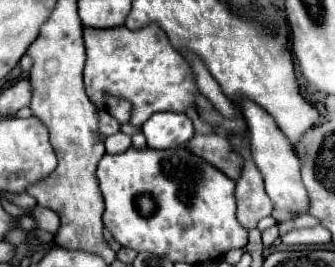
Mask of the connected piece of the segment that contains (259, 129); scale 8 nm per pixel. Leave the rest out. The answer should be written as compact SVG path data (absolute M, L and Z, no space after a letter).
M240 99L238 107L240 107L240 111L246 119L246 125L248 125L250 145L252 145L252 155L254 155L256 167L260 169L260 173L264 177L268 197L274 201L272 217L278 223L286 221L286 219L292 219L292 217L298 217L308 207L306 189L304 189L302 179L300 179L300 159L298 159L298 155L294 153L288 137L278 129L278 125L270 117L270 113L266 113L266 109L262 109L258 103L254 103L250 99Z

